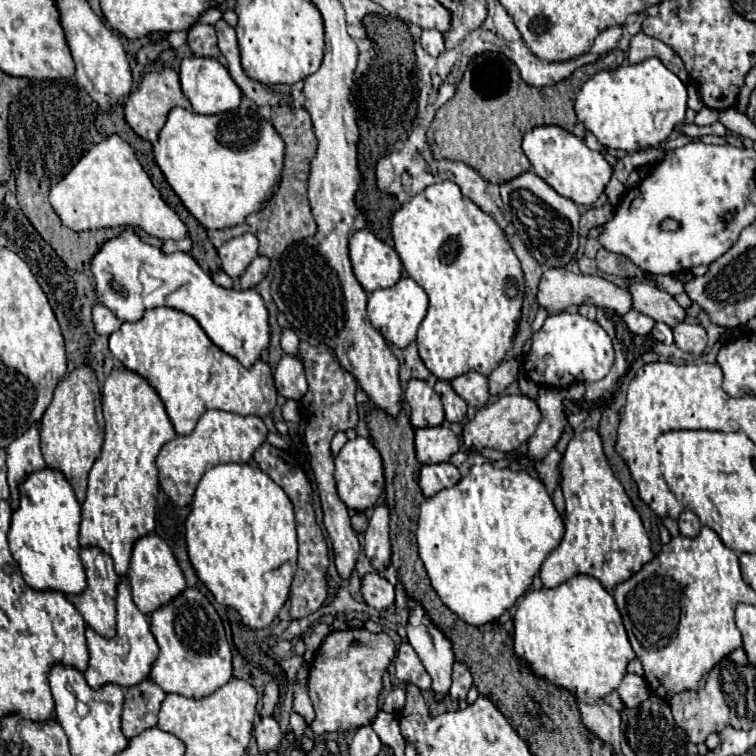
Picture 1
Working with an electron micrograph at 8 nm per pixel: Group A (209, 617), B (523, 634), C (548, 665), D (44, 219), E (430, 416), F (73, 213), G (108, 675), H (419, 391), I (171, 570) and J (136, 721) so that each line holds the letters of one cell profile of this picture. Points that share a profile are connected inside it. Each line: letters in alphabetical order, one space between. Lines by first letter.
A
B C
D
E H
F
G
I
J

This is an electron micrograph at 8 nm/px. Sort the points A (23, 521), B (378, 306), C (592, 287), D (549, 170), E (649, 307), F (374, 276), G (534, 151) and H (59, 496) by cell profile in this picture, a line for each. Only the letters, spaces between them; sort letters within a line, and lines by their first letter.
A H
B
C
D G
E
F

